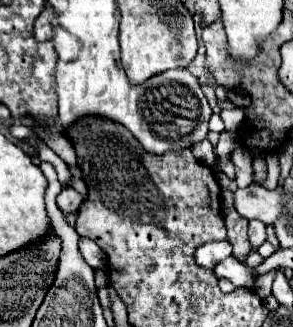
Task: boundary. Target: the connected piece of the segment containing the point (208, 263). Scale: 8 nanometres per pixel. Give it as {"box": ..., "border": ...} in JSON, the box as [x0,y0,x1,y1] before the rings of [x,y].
{"box":[194,240,232,268],"border":[[[216,240],[216,242],[206,242],[202,246],[196,248],[194,258],[202,268],[214,268],[218,262],[222,262],[224,258],[232,256],[232,248],[228,240]]]}

